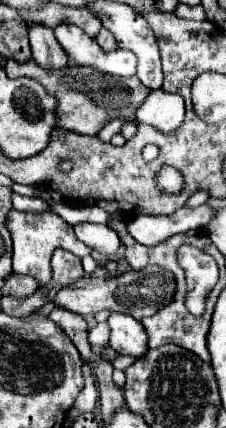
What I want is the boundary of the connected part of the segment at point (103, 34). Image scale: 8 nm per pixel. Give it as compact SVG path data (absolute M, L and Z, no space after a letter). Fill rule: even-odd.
M104 27L100 29L100 33L98 33L96 41L98 41L98 45L100 45L104 51L112 51L112 49L116 49L116 47L118 47L118 45L116 45L116 39L114 39L114 35L112 35L110 31L106 31Z

